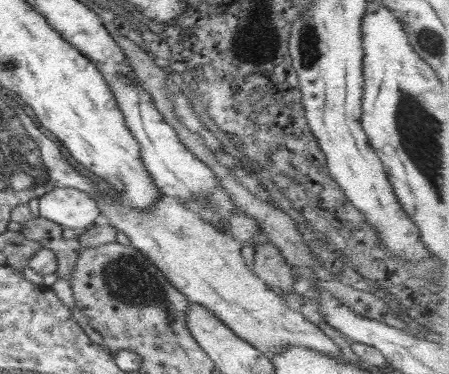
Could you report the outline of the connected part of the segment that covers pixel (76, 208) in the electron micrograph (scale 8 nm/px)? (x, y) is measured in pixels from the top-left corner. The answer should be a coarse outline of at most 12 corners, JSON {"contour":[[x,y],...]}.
{"contour":[[77,188],[39,197],[40,216],[81,231],[102,222]]}

